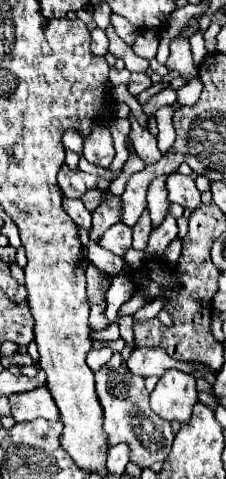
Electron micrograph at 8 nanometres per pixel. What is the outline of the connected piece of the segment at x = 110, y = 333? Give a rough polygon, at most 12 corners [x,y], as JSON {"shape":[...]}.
{"shape":[[113,323],[105,330],[91,331],[90,338],[115,341],[120,337],[118,323]]}

